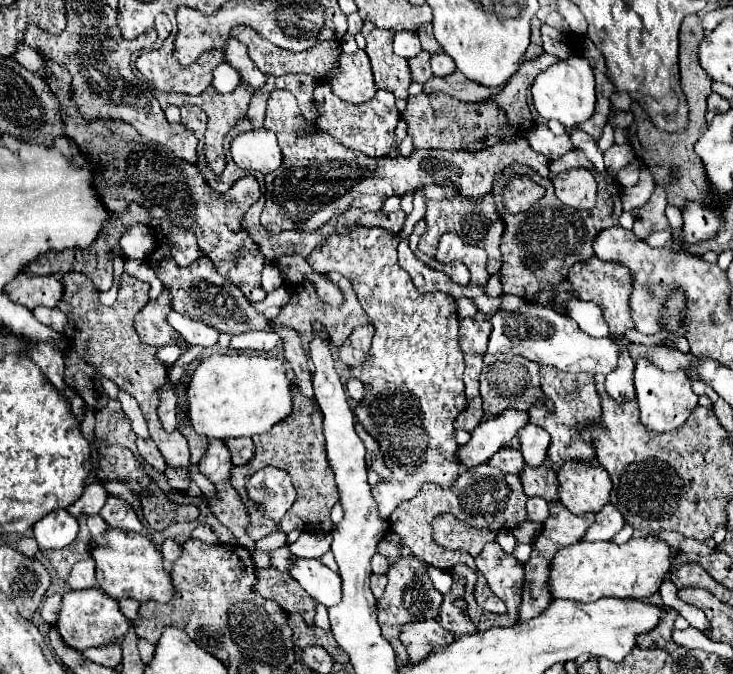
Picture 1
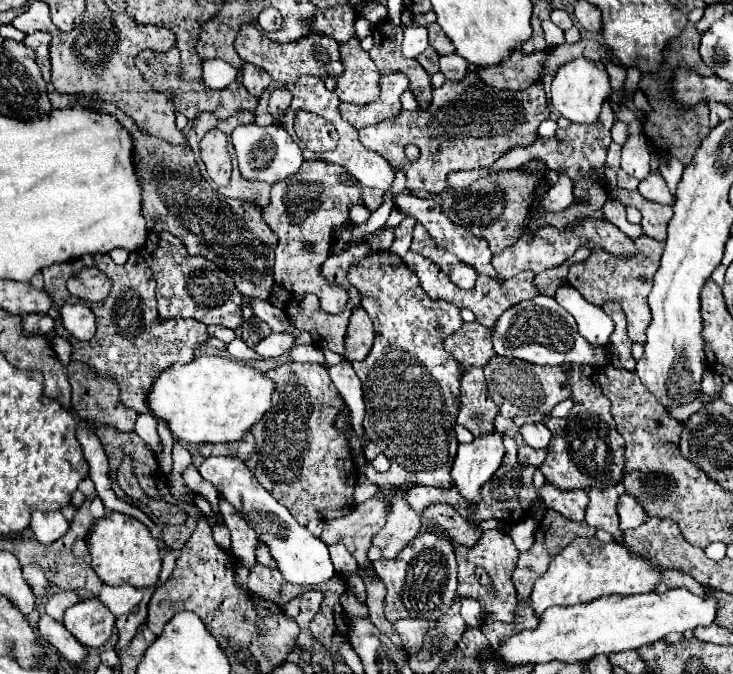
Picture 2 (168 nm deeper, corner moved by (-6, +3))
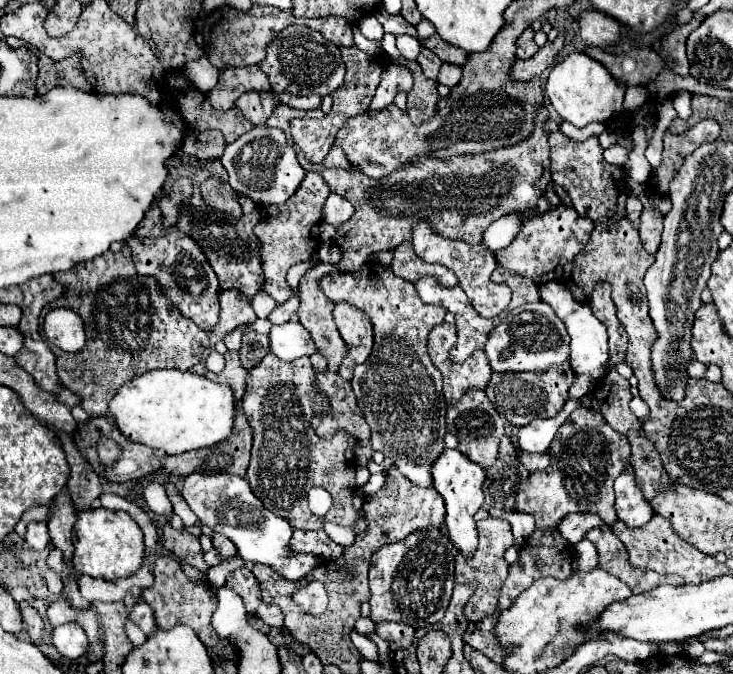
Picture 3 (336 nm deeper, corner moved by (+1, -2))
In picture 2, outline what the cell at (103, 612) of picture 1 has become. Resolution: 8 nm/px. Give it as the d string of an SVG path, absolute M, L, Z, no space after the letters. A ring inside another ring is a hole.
M82 598L64 612L62 624L86 648L100 648L112 638L116 616L98 598Z

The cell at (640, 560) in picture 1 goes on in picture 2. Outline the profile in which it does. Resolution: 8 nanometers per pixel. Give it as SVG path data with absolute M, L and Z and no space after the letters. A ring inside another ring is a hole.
M576 538L556 558L548 570L534 582L532 608L540 616L550 606L572 606L578 602L592 602L608 594L644 594L654 592L662 578L660 566L650 558L620 546L616 542L602 542L598 538Z

